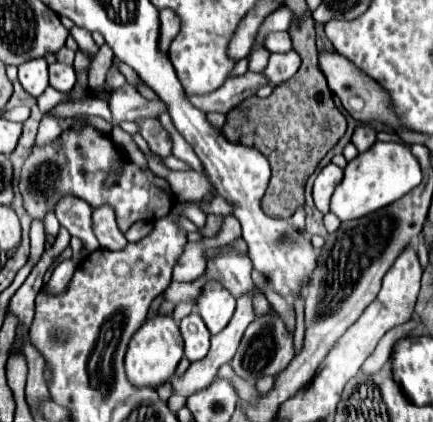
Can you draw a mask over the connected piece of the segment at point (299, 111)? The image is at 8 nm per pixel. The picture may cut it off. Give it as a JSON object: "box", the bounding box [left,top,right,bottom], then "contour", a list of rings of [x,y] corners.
{"box":[221,16,347,218],"contour":[[[307,16],[301,26],[293,22],[289,34],[293,50],[303,60],[299,72],[291,80],[275,86],[269,98],[253,96],[251,100],[243,100],[243,104],[227,114],[225,126],[221,128],[229,142],[257,148],[269,160],[273,174],[261,206],[271,218],[291,218],[293,212],[303,206],[305,180],[315,172],[319,160],[337,144],[347,128],[345,116],[335,106],[333,94],[317,64],[313,18]]]}

